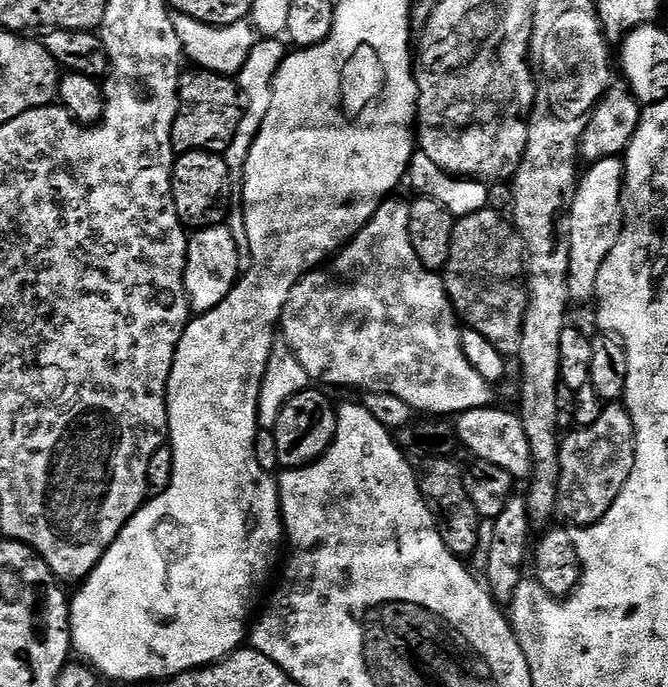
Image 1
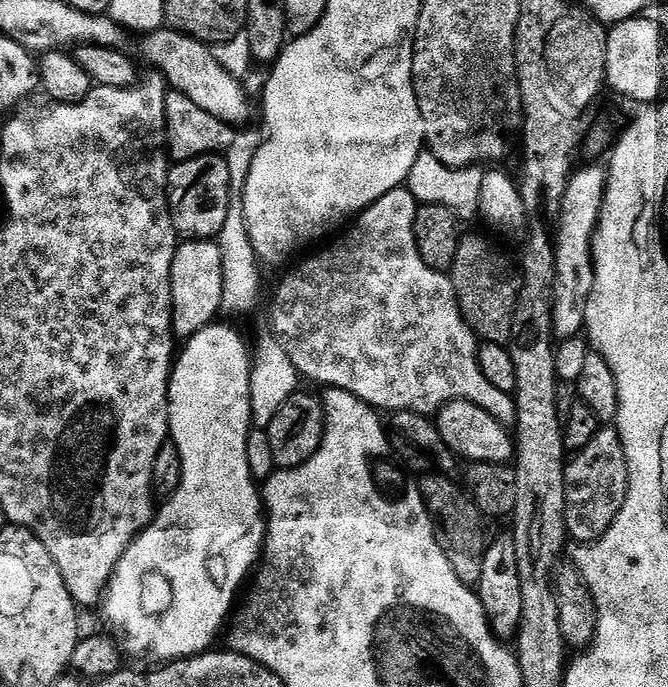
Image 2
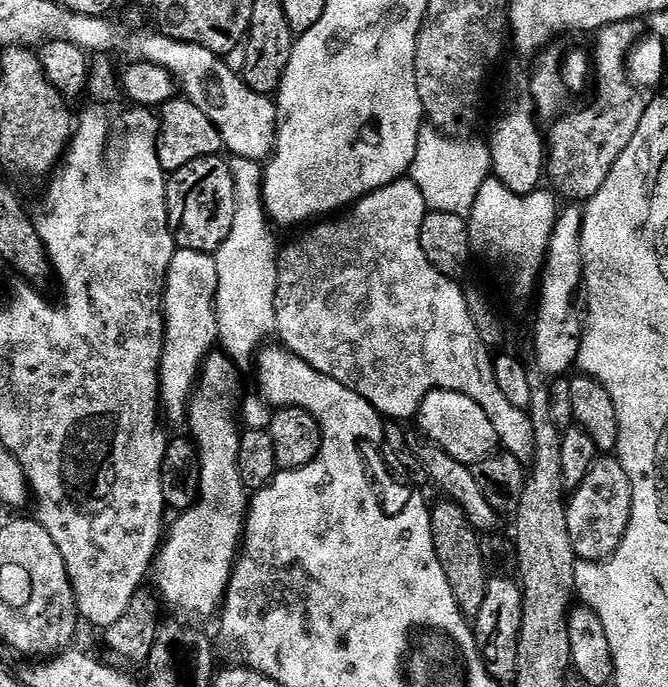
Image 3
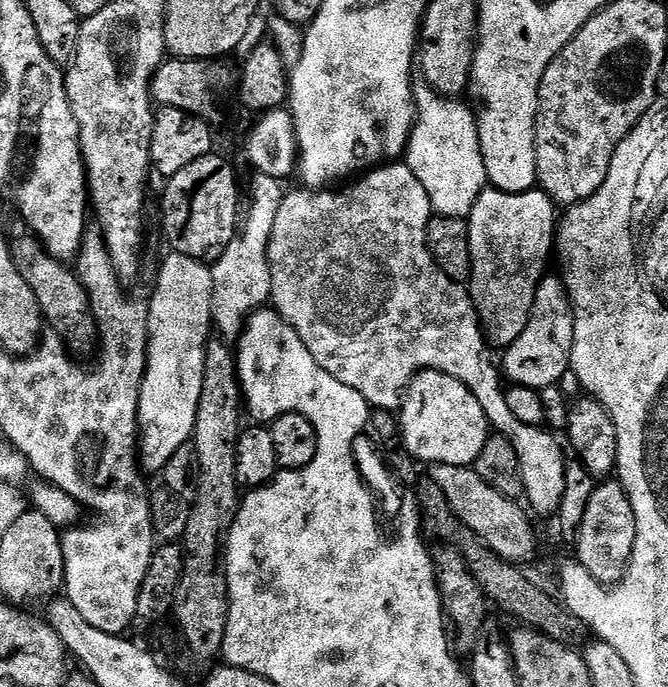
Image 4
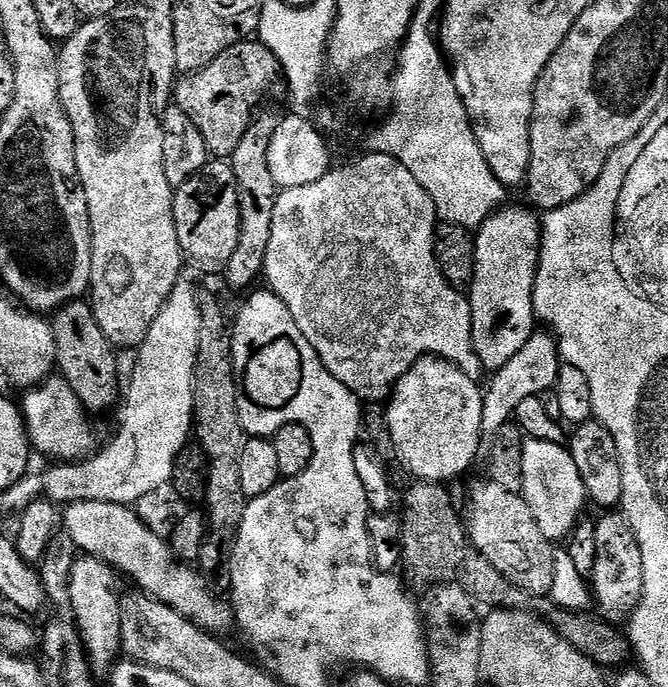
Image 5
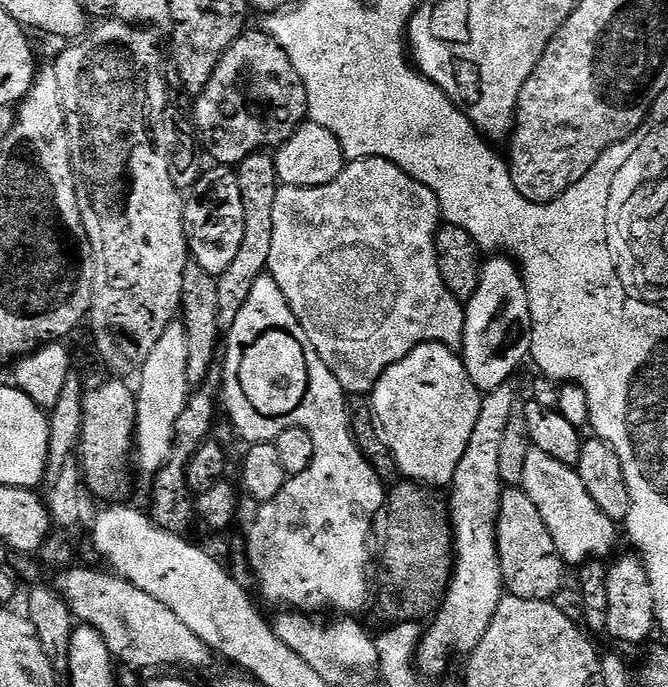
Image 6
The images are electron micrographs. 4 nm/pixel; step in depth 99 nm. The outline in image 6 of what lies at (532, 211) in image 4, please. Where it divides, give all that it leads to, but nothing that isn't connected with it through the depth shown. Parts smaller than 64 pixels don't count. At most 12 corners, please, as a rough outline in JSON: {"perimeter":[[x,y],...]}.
{"perimeter":[[485,259],[466,301],[462,359],[487,394],[532,351],[515,260]]}

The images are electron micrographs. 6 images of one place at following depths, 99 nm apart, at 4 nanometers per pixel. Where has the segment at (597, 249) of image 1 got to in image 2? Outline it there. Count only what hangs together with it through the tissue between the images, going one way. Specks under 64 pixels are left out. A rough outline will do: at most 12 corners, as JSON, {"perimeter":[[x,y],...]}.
{"perimeter":[[603,167],[573,171],[554,224],[554,330],[585,331]]}

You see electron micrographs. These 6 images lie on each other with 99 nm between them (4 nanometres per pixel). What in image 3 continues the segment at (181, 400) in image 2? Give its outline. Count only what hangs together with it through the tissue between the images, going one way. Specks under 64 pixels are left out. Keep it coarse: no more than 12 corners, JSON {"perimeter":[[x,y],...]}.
{"perimeter":[[200,369],[186,424],[200,494],[150,578],[165,605],[217,615],[242,552],[236,373]]}

